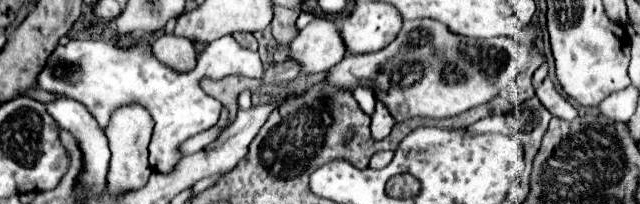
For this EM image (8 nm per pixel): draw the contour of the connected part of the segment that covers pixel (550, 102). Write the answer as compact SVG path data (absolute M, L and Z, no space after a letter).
M545 78L543 84L541 84L541 90L537 88L537 96L541 100L541 104L553 114L553 116L559 116L563 120L575 120L579 116L577 108L571 106L553 86L551 78Z

